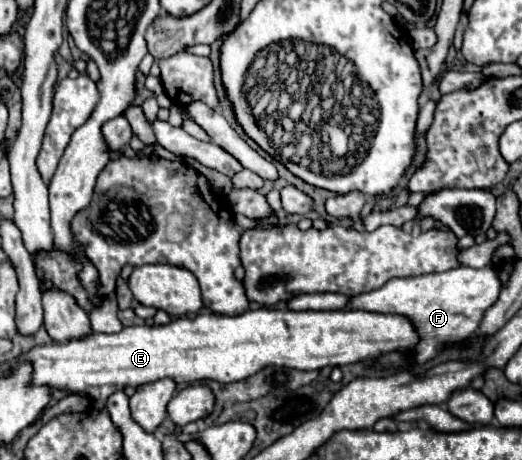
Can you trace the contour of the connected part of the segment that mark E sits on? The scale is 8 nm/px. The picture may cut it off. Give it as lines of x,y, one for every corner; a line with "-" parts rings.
258,309
246,311
238,317
200,313
194,319
176,319
168,325
130,325
120,333
90,333
82,339
70,339
66,343
36,345
28,353
20,355
20,361
32,365
32,385
46,385
50,389
60,389
66,393
80,393
90,397
92,407
102,409
108,397
128,385
138,387
164,377
176,383
196,383
196,381
220,381
234,383
256,375
262,367
278,365
288,369
312,371
322,367
340,367
348,363
378,359
388,351
406,351
418,343
418,333
414,331
410,319
400,315
382,315
368,311
286,311
286,309

